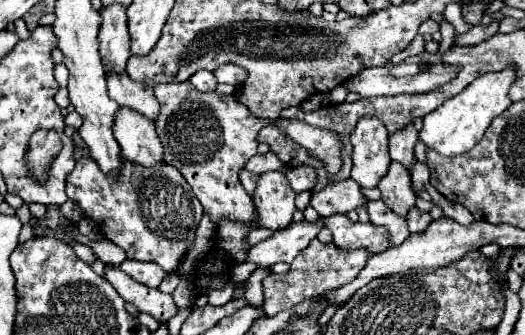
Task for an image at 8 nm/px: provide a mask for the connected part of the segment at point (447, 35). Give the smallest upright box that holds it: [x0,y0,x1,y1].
[438,22,456,54]

